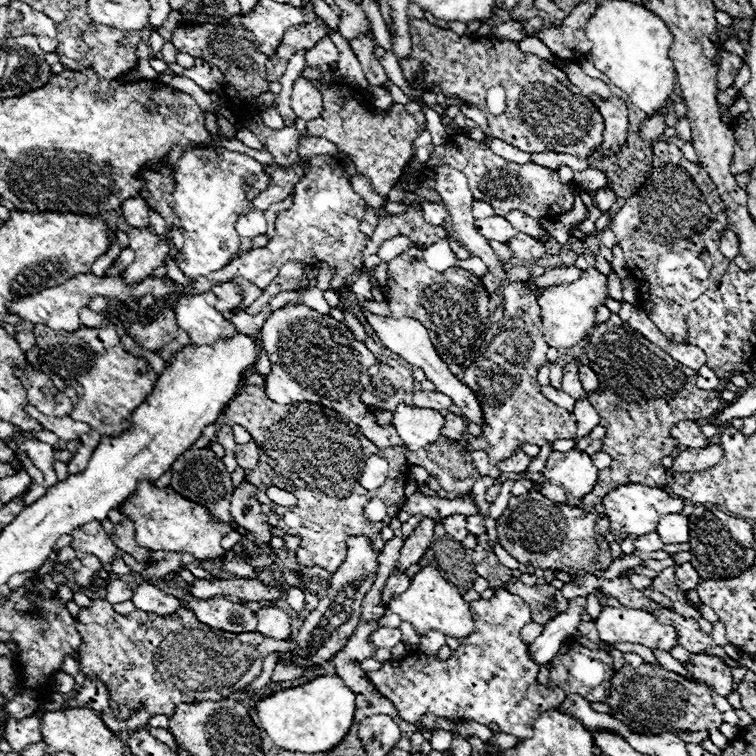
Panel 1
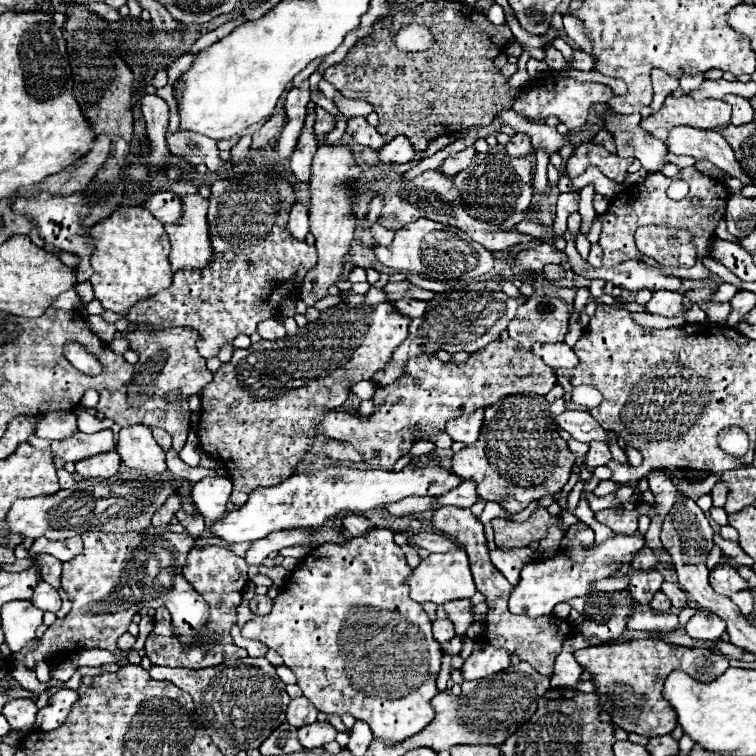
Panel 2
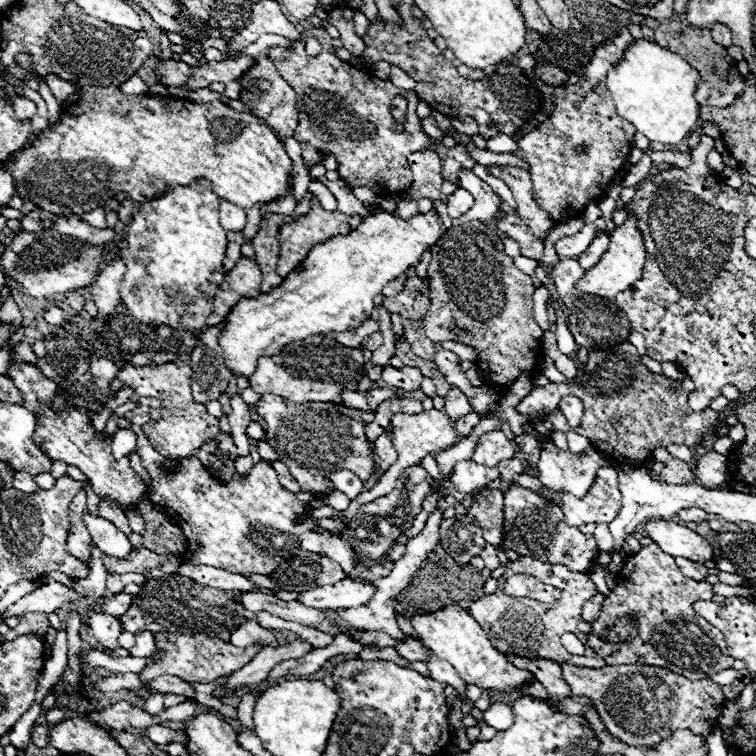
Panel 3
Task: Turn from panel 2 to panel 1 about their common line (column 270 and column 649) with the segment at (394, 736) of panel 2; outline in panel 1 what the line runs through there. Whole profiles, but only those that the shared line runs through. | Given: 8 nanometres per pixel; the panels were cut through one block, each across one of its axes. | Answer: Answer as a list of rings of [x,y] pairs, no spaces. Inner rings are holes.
[[[606,606],[596,620],[596,628],[600,640],[608,644],[630,642],[664,652],[672,652],[672,648],[678,644],[676,628],[660,624],[648,610]]]

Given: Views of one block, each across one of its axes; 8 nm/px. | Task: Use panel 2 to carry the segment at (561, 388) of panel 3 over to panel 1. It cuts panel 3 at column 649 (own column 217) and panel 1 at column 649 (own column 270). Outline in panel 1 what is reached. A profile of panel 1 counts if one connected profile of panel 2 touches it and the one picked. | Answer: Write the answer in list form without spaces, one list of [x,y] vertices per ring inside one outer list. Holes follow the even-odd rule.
[[[612,314],[606,322],[598,324],[592,330],[584,352],[586,352],[584,364],[590,366],[600,380],[598,402],[592,402],[592,404],[596,408],[596,412],[600,414],[602,426],[606,428],[604,452],[610,454],[616,464],[600,470],[596,488],[592,488],[592,492],[588,492],[588,496],[584,496],[582,502],[586,506],[600,504],[602,498],[608,494],[608,490],[612,490],[620,484],[630,484],[630,482],[640,482],[644,486],[654,486],[654,488],[666,488],[670,482],[670,474],[660,464],[660,460],[664,456],[670,456],[674,452],[674,448],[678,448],[676,440],[670,438],[672,424],[676,424],[678,420],[694,420],[694,422],[708,420],[722,408],[720,394],[716,390],[698,390],[698,386],[694,384],[696,382],[694,370],[682,366],[670,354],[666,354],[662,348],[648,342],[640,332],[632,330],[618,314]]]

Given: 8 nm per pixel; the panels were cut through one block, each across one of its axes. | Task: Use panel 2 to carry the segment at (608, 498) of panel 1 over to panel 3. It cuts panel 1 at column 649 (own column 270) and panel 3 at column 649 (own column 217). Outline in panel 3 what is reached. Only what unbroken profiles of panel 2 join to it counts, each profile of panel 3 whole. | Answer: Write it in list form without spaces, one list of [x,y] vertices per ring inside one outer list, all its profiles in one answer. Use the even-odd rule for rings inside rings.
[[[650,520],[644,530],[656,544],[660,544],[660,548],[664,548],[664,552],[674,558],[682,556],[700,564],[714,560],[712,544],[686,526],[666,520]]]

